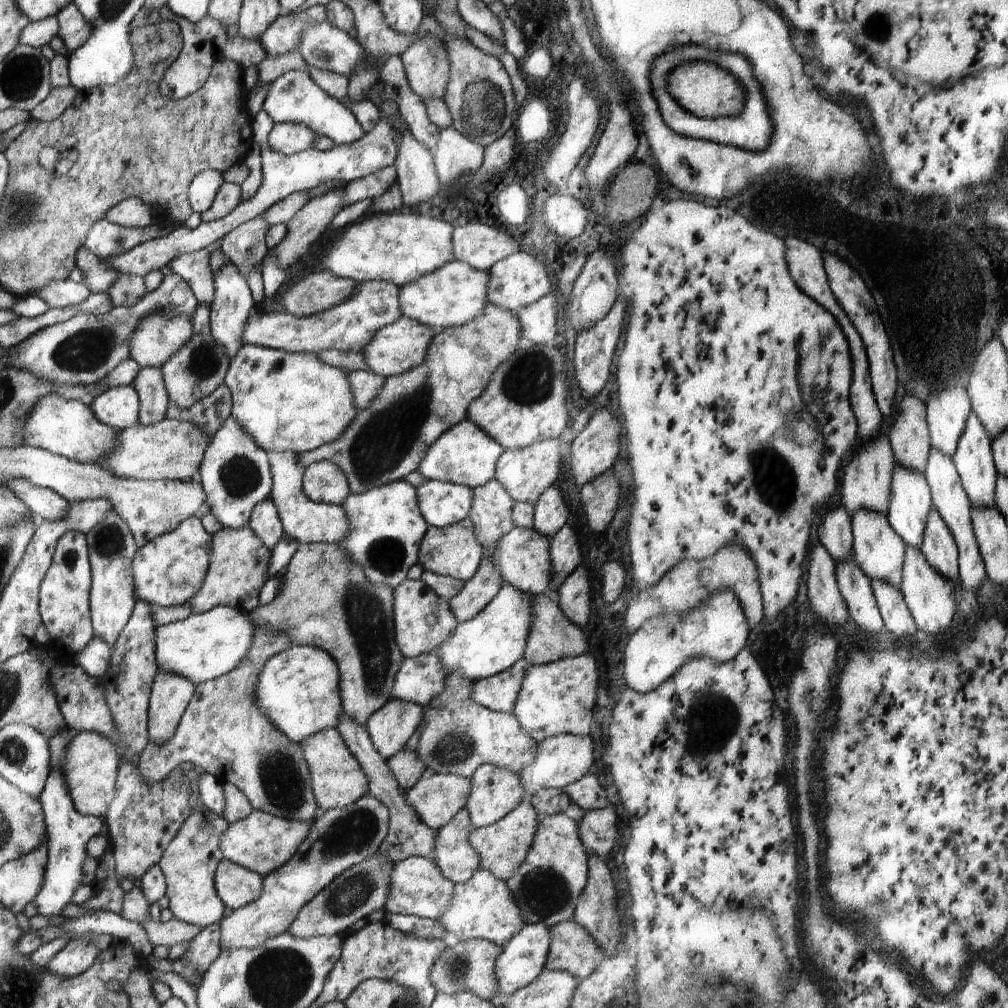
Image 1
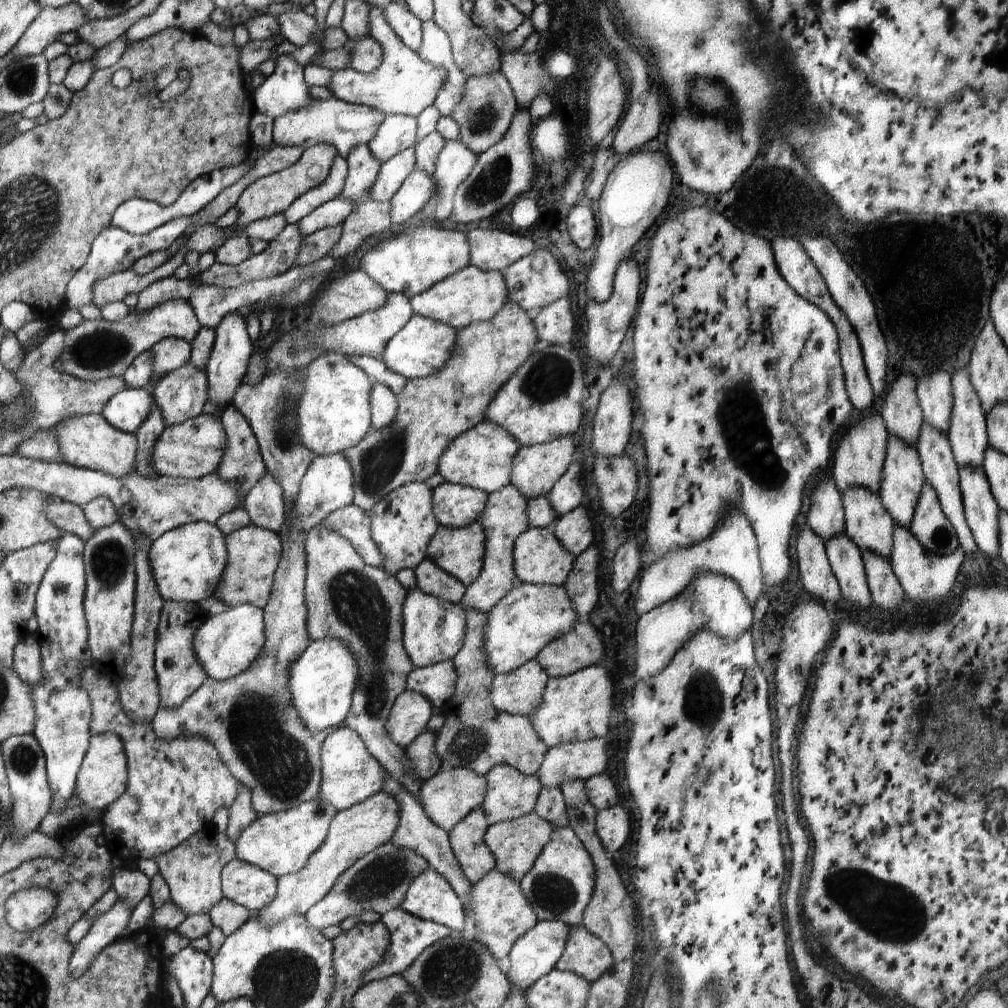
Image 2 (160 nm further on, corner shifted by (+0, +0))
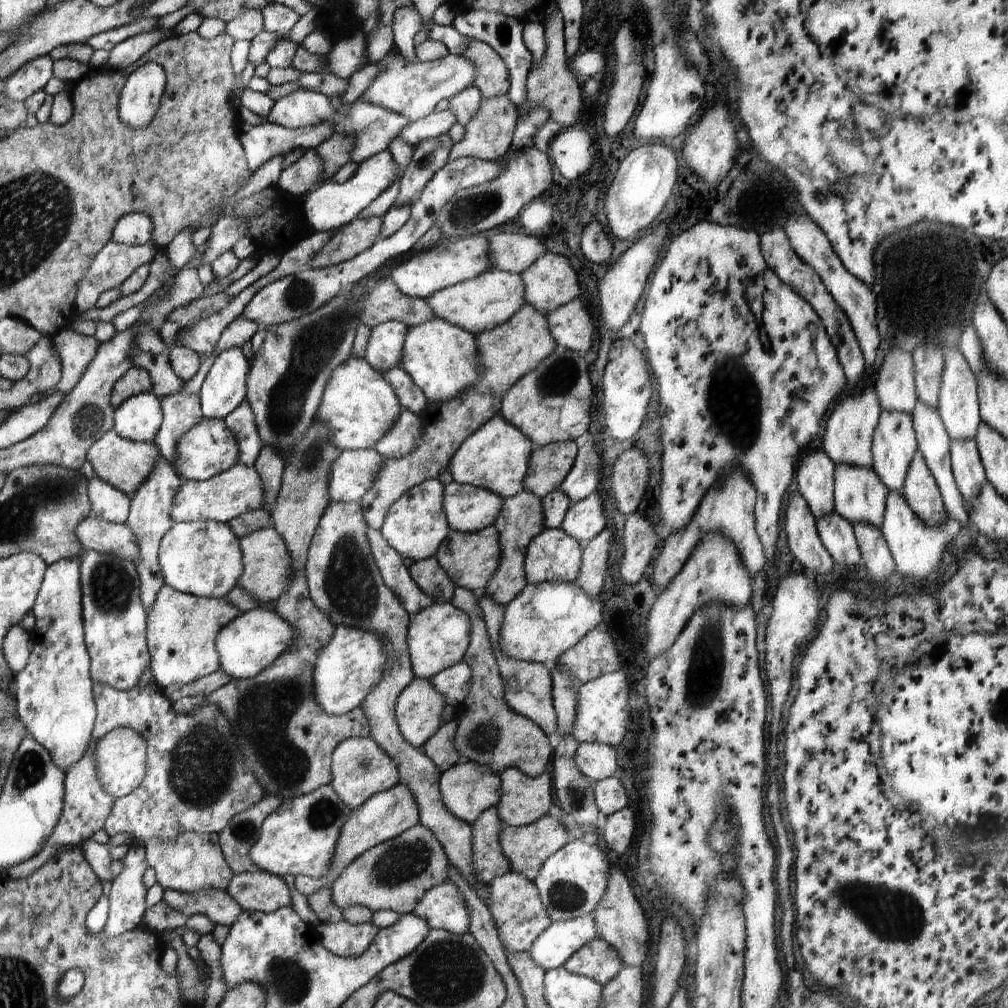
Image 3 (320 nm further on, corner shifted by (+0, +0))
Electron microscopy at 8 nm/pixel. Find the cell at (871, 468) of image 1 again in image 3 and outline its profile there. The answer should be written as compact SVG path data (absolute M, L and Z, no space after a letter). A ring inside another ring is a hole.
M869 382L861 391L844 398L835 407L822 436L822 448L834 464L848 463L857 467L872 467L873 432L882 411L877 391Z

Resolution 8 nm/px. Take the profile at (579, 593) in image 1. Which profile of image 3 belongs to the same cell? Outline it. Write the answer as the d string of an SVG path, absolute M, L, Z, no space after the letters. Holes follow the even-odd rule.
M604 529L590 543L583 547L583 564L576 582L589 597L598 598L608 566L609 529Z

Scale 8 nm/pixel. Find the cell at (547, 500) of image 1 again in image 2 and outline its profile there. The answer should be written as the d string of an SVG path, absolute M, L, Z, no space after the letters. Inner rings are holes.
M578 459L571 464L570 470L560 478L559 482L555 484L554 490L547 496L558 517L574 511L578 504L582 504L584 488L580 484L580 480L576 480L576 478L580 478L580 463L582 462Z

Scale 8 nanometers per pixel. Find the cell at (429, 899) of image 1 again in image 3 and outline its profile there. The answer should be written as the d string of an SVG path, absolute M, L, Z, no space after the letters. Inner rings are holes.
M450 880L432 887L413 913L423 918L432 929L444 929L458 934L470 930L471 913L467 901L459 887Z

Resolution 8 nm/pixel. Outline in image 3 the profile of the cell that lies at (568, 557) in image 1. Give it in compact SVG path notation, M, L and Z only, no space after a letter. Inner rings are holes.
M596 493L572 503L566 511L561 527L585 547L605 529L604 524L606 518L602 514L602 502Z

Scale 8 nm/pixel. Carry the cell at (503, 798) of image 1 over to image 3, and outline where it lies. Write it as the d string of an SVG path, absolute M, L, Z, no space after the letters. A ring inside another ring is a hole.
M507 767L506 770L499 773L499 776L502 778L503 796L496 808L506 826L526 827L542 819L544 815L553 810L555 806L553 781L547 771L544 771L540 776L531 777L519 768Z

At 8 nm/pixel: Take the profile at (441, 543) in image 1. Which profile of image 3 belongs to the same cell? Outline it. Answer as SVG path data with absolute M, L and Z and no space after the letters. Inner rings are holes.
M494 525L483 528L480 532L463 533L451 531L450 535L440 543L435 559L447 571L454 584L471 589L478 598L486 594L486 586L498 571L502 561L502 546L499 544L499 529Z

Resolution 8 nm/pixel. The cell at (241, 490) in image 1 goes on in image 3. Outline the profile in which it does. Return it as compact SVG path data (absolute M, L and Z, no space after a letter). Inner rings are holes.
M245 398L238 408L225 416L224 422L231 429L239 443L238 462L254 466L263 450L263 439L255 421L255 411Z

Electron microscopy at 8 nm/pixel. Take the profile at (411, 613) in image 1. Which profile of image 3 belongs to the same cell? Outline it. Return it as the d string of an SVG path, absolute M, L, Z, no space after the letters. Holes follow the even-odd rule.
M434 603L411 617L407 633L411 664L416 677L431 679L440 671L463 660L471 640L471 619L452 603Z

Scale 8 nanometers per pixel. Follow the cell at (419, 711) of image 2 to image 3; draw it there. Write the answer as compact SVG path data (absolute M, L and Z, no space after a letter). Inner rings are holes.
M415 677L396 704L396 720L404 738L420 750L440 728L447 700L429 679Z

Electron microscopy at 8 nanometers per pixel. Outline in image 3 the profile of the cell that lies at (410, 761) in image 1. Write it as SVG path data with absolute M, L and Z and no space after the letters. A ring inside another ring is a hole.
M457 718L446 722L431 739L428 739L422 749L422 752L435 761L435 765L442 773L462 760L462 756L460 756L454 744L454 735L458 723Z

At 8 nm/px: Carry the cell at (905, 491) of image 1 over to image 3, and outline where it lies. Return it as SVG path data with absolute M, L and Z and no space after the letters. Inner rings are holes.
M882 411L872 439L872 467L885 487L901 493L912 457L917 448L917 438L913 427L913 418L905 412Z

